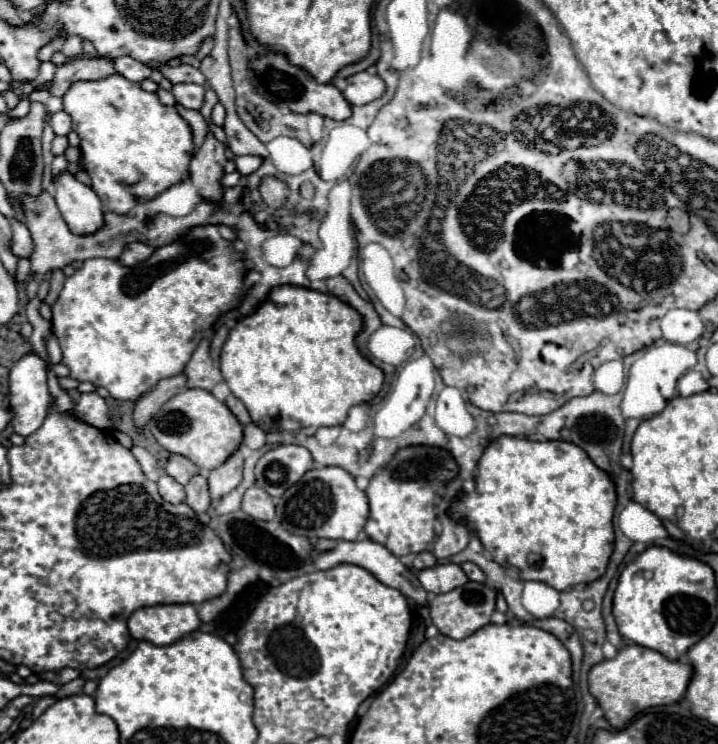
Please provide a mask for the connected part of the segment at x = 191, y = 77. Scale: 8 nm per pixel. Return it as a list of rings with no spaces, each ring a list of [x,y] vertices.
[[[148,64],[150,68],[156,68],[162,72],[164,78],[168,78],[172,84],[178,84],[178,82],[194,82],[194,84],[204,84],[206,78],[204,74],[194,68],[194,66],[188,66],[188,64],[180,64],[176,68],[172,66],[166,66],[166,64]]]

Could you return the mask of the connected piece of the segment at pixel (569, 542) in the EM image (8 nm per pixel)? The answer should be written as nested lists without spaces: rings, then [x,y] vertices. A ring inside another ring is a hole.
[[[500,436],[498,440],[494,440],[482,454],[480,462],[478,462],[478,476],[474,478],[474,488],[476,494],[468,494],[462,492],[460,496],[456,496],[452,500],[452,506],[448,508],[448,514],[456,520],[456,522],[470,522],[474,526],[476,536],[480,538],[484,550],[490,554],[490,558],[498,564],[510,564],[514,568],[520,568],[522,574],[518,574],[520,580],[540,580],[548,586],[552,586],[554,590],[562,592],[572,588],[574,584],[588,584],[590,580],[596,580],[598,576],[604,574],[606,566],[608,566],[608,558],[612,554],[612,546],[614,546],[614,532],[612,532],[612,514],[614,514],[614,506],[616,506],[616,490],[614,490],[614,482],[612,478],[600,470],[594,468],[594,464],[590,464],[590,458],[586,456],[586,452],[582,452],[582,448],[578,448],[576,444],[570,442],[556,442],[556,440],[546,440],[546,442],[530,442],[526,438],[520,436]]]

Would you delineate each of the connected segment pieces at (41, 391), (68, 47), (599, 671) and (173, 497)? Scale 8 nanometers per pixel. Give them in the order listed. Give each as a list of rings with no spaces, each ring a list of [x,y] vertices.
[[[28,352],[24,354],[10,370],[8,376],[8,410],[12,412],[12,426],[14,432],[28,436],[34,430],[38,430],[48,414],[48,408],[52,406],[54,398],[48,390],[48,372],[54,370],[56,366],[50,366],[42,356],[38,356],[36,352]]]
[[[70,36],[70,40],[64,42],[62,54],[66,56],[66,60],[74,60],[74,58],[84,58],[84,50],[82,50],[82,40],[78,40],[78,36]]]
[[[628,644],[614,658],[594,664],[588,672],[588,690],[604,710],[604,718],[612,728],[622,728],[636,714],[652,706],[678,702],[692,678],[692,666],[684,660],[668,660],[660,652]]]
[[[168,474],[160,476],[158,488],[160,488],[160,496],[162,496],[166,502],[170,502],[170,504],[180,504],[180,502],[184,502],[184,498],[186,498],[184,486],[178,484],[178,482],[176,482],[172,476],[168,476]]]

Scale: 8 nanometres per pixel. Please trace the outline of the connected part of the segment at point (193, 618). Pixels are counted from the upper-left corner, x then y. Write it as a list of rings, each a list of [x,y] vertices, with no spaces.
[[[158,604],[136,610],[128,620],[132,638],[158,646],[172,644],[182,636],[198,630],[200,618],[194,604]]]

